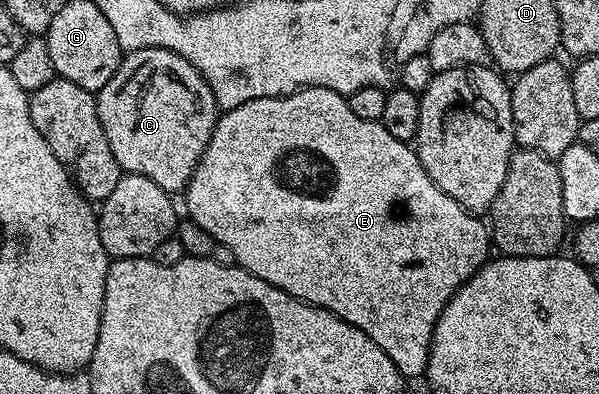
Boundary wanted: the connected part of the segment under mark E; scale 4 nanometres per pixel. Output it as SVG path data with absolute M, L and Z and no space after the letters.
M300 88L298 92L292 92L286 96L272 96L271 98L255 98L251 102L243 102L243 106L235 106L228 109L224 114L217 117L217 129L211 134L211 138L207 142L207 146L203 150L203 154L199 158L199 162L195 166L195 170L189 179L189 185L185 187L183 193L185 199L185 208L188 219L195 221L199 226L203 226L203 230L207 230L207 234L211 234L211 238L218 244L223 246L231 246L231 250L235 250L235 258L237 264L250 272L252 276L263 278L263 282L271 282L271 286L281 288L287 294L291 294L295 298L299 298L303 302L313 304L316 308L328 308L330 312L336 314L341 320L346 320L349 324L355 325L359 330L363 330L363 334L367 334L367 338L371 338L371 342L375 342L375 346L379 346L386 354L387 358L391 358L391 362L395 362L397 369L407 378L424 377L425 368L429 365L429 344L433 341L433 331L437 325L439 314L447 306L447 302L459 288L462 288L472 276L481 269L490 259L491 253L491 232L480 215L474 214L466 210L463 206L459 206L459 202L455 202L455 198L451 198L447 194L443 194L443 190L439 190L439 186L435 186L435 182L431 182L431 178L427 174L427 170L423 170L423 166L419 162L416 151L406 141L394 138L392 134L387 134L387 130L379 120L364 120L355 115L355 110L351 110L348 99L335 90L327 90L326 88Z

